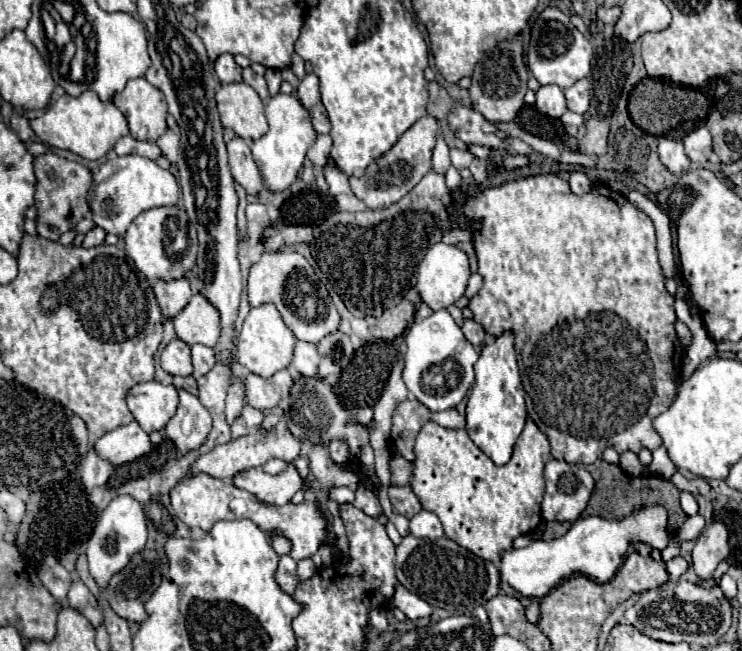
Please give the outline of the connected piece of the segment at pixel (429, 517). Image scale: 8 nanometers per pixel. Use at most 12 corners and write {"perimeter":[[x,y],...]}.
{"perimeter":[[420,510],[410,518],[410,532],[430,540],[444,536],[438,516]]}

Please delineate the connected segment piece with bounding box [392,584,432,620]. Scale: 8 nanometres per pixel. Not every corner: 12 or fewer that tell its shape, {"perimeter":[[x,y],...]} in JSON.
{"perimeter":[[396,586],[392,602],[410,620],[426,618],[432,606],[408,592]]}

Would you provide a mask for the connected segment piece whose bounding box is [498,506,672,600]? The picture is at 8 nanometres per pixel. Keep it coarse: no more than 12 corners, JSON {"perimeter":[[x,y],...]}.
{"perimeter":[[668,514],[580,518],[500,554],[500,578],[540,600],[570,574],[608,582],[630,542],[664,550]]}

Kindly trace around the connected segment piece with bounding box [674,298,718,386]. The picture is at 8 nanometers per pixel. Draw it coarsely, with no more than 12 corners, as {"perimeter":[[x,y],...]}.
{"perimeter":[[676,298],[678,320],[694,336],[682,358],[680,386],[696,366],[714,358],[714,342],[708,338],[700,316],[692,314],[684,300]]}

